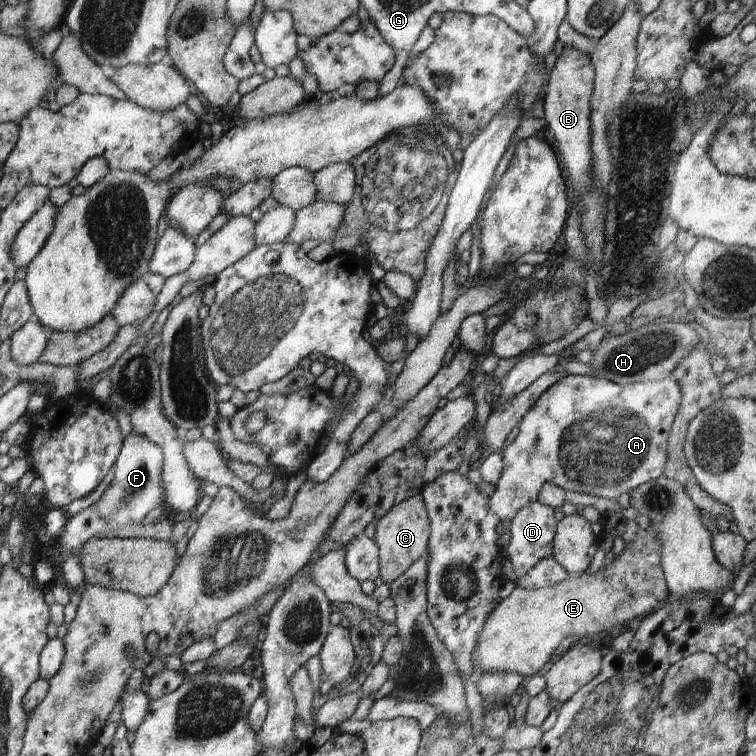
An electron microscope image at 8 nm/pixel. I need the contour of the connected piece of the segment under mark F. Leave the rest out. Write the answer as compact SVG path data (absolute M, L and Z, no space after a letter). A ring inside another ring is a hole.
M132 429L130 434L123 439L118 460L113 466L114 479L95 504L67 519L64 534L55 541L60 547L59 576L70 590L84 587L85 576L82 566L80 566L80 553L86 542L96 537L96 534L108 534L112 530L118 530L118 528L124 528L130 524L138 524L150 510L154 510L164 503L161 481L163 462L162 448L146 438L144 434L138 434Z

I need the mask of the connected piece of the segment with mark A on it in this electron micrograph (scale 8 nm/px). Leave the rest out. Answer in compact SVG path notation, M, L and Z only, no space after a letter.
M566 375L564 378L560 378L554 386L550 386L544 394L540 395L534 406L528 410L521 420L519 425L518 435L512 440L512 444L508 444L504 450L501 450L503 456L504 468L502 468L502 476L500 480L496 482L496 489L494 494L488 500L488 510L492 514L496 514L500 520L512 520L514 515L522 506L528 506L532 502L538 501L539 492L542 486L546 482L562 488L562 490L572 492L580 492L580 494L591 494L592 496L600 496L606 499L618 499L623 494L629 494L631 490L634 490L641 484L656 480L659 476L664 474L666 470L666 460L668 460L666 447L672 422L678 414L680 408L680 402L682 402L682 390L680 390L680 384L674 376L668 376L664 380L658 382L644 381L636 384L629 384L628 386L618 386L613 382L608 382L605 378L594 378L590 375Z

